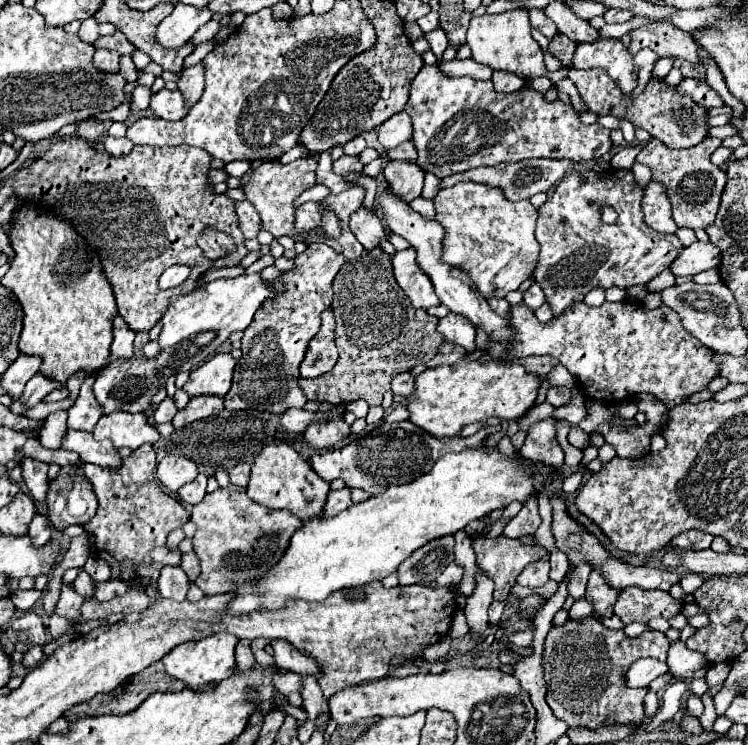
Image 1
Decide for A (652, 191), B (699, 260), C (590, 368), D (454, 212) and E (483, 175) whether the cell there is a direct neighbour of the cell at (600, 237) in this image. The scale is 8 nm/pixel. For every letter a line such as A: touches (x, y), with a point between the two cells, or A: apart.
A: touches (645, 221)
B: touches (676, 256)
C: touches (567, 308)
D: touches (537, 242)
E: touches (561, 180)

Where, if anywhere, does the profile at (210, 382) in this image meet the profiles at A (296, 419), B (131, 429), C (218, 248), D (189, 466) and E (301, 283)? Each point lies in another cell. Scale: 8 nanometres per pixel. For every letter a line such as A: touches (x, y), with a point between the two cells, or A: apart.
A: apart
B: apart
C: apart
D: apart
E: touches (231, 379)

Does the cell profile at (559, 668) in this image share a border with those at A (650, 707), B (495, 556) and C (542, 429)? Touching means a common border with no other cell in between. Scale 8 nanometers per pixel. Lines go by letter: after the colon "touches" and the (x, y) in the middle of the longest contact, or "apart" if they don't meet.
A: touches (643, 707)
B: apart
C: apart

